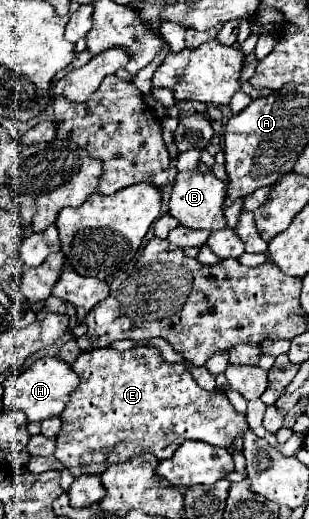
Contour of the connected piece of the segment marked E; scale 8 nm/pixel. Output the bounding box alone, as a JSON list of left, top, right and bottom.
[55,346,247,476]

